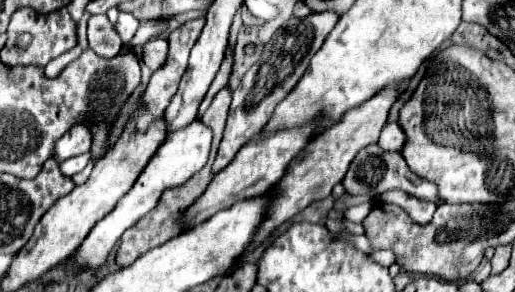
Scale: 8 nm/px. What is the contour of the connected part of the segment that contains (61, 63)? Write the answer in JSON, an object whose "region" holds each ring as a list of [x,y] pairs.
{"region":[[[75,46],[75,48],[71,48],[67,54],[61,54],[59,58],[55,58],[55,60],[51,60],[47,66],[45,66],[45,74],[49,76],[49,78],[55,78],[57,74],[69,64],[69,62],[73,62],[77,56],[81,54],[81,46]]]}

